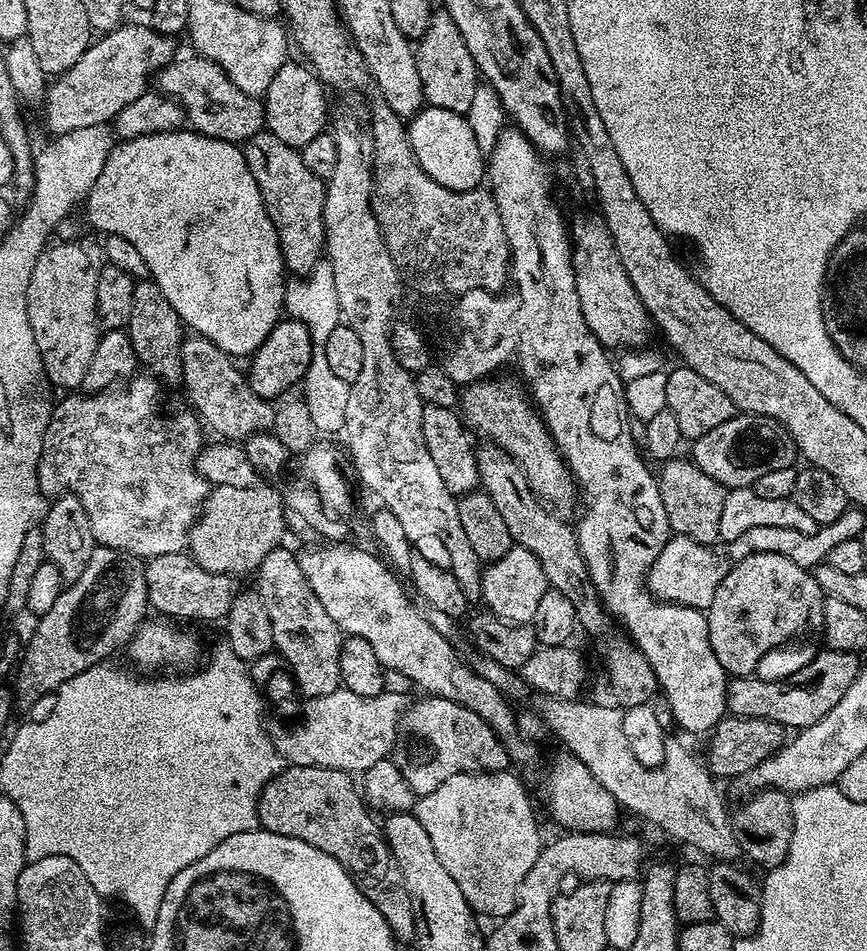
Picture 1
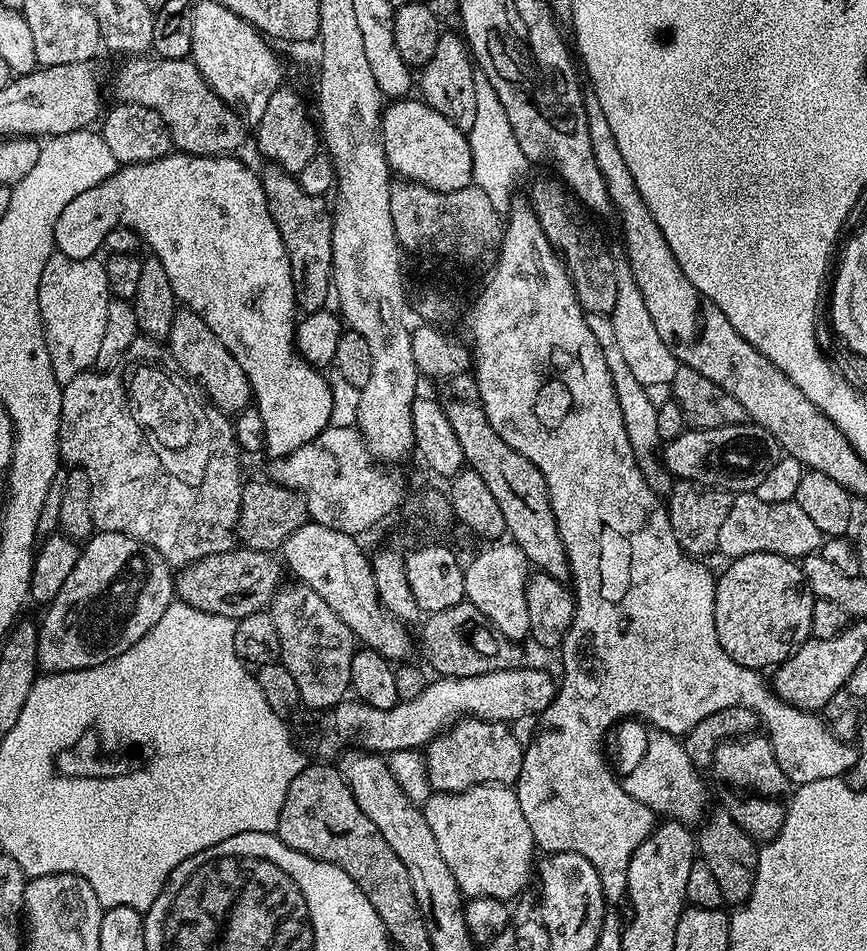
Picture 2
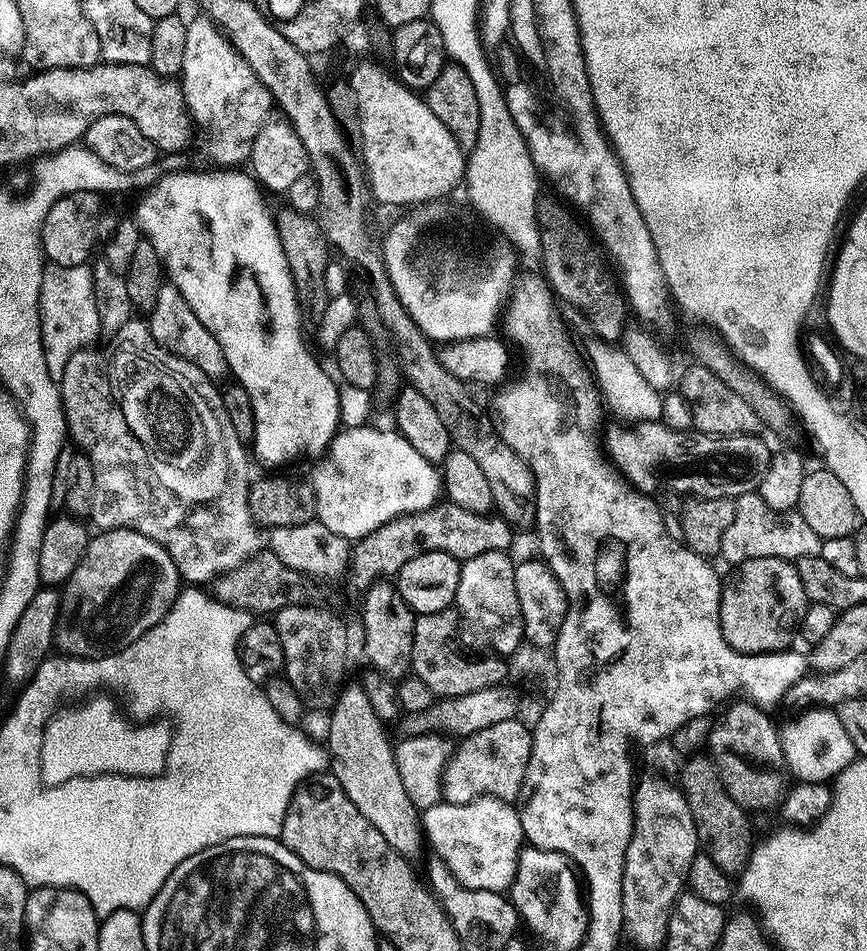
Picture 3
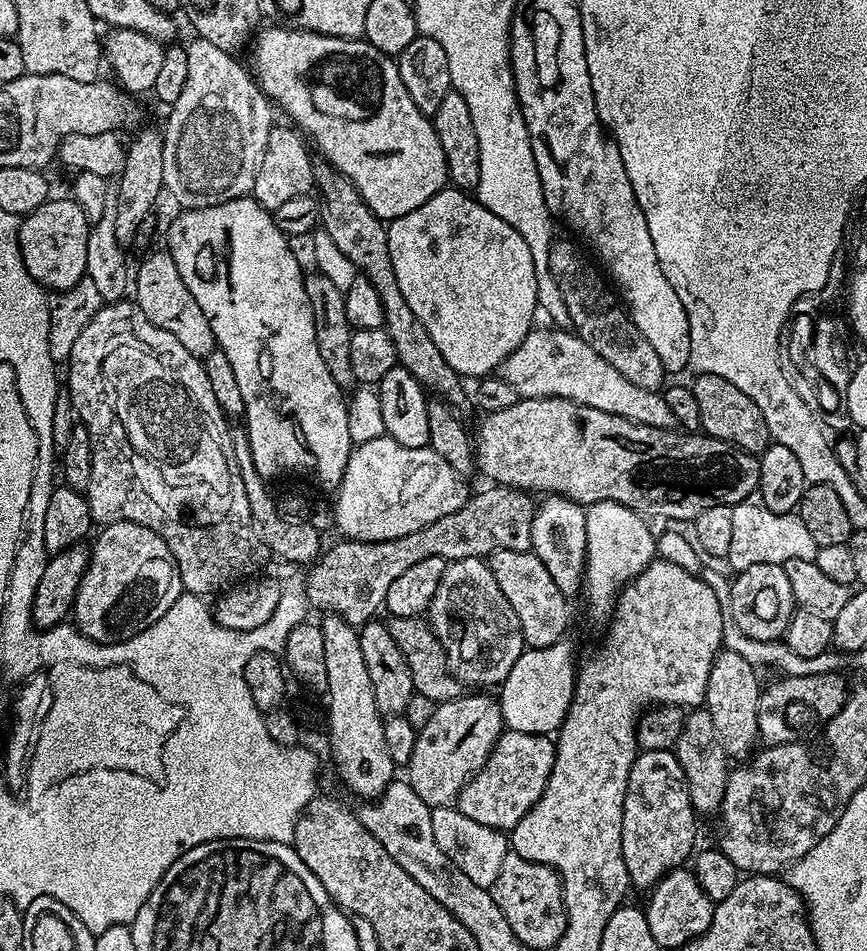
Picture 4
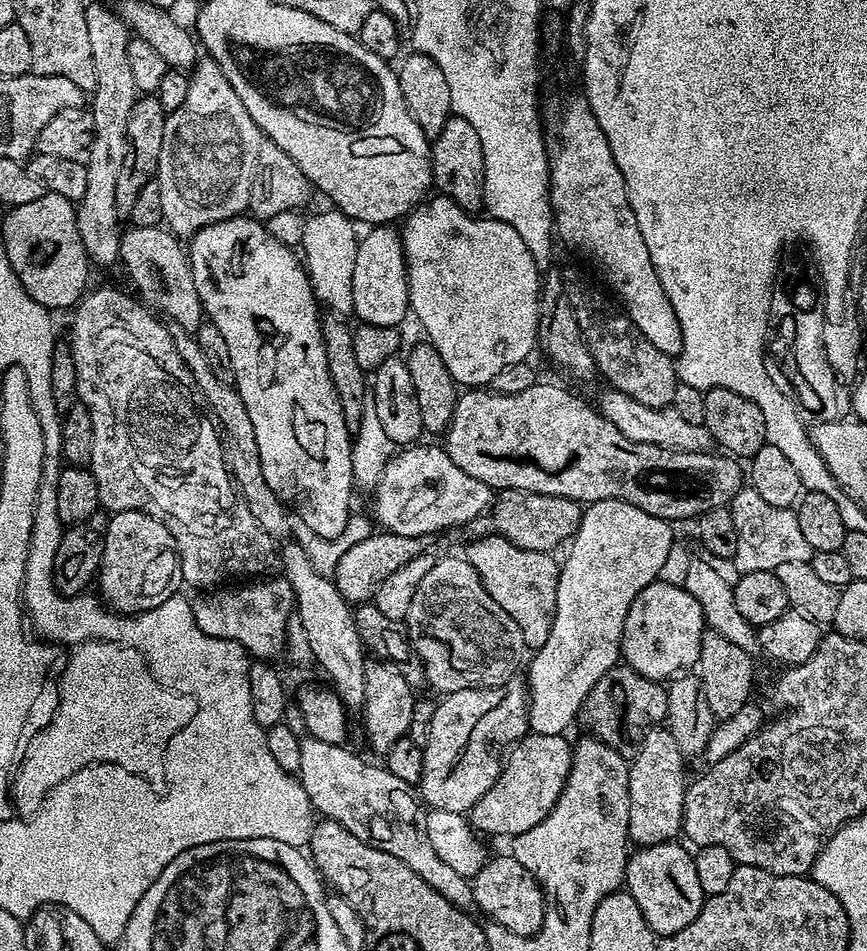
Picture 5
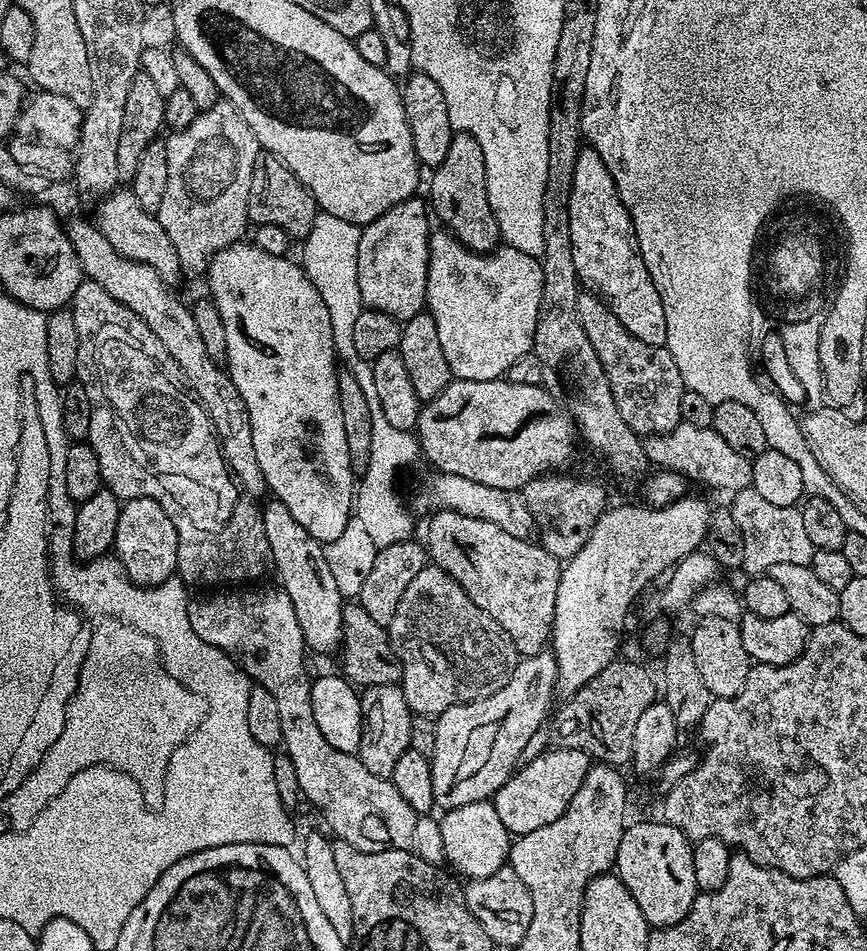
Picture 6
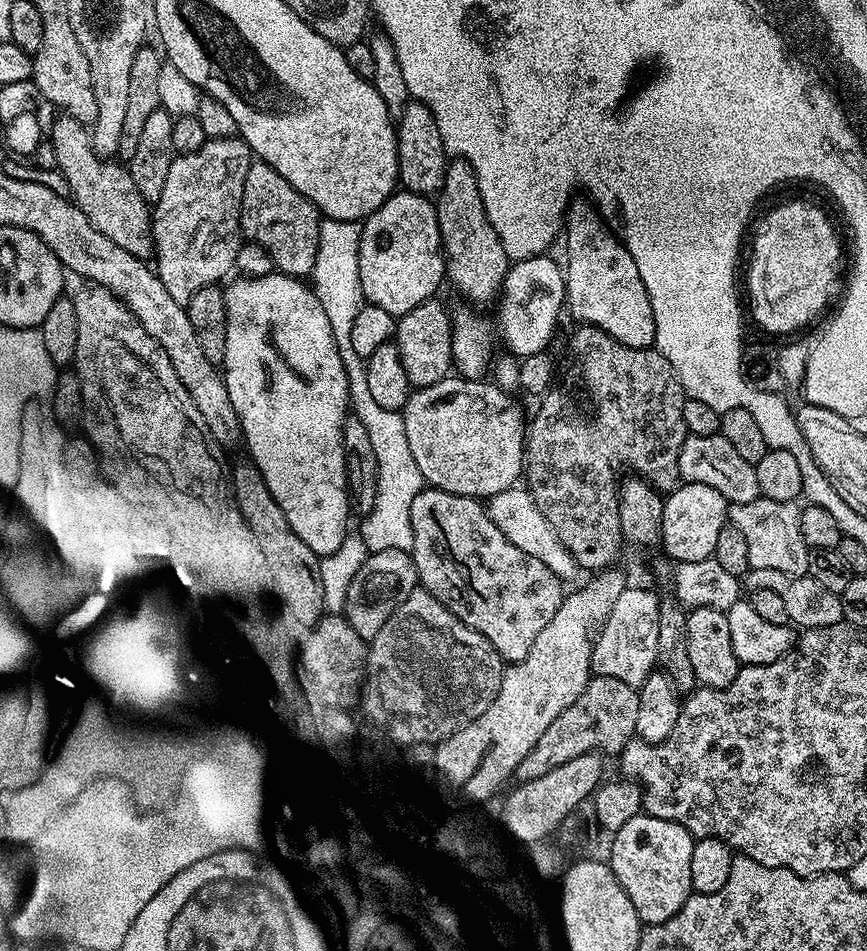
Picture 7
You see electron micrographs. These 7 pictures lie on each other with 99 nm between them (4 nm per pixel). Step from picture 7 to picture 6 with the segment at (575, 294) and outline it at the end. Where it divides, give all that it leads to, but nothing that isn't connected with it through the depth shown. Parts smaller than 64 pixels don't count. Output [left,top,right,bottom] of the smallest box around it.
[568,146,666,346]

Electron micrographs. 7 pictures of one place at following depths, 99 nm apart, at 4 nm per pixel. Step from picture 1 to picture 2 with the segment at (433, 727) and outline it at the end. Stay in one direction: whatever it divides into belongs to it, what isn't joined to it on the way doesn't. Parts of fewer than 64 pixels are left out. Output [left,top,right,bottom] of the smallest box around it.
[426,718,525,792]

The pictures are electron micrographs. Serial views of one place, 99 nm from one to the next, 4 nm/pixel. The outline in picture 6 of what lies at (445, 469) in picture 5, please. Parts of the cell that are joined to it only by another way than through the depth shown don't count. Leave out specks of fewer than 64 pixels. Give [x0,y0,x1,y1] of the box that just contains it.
[420,474,537,540]

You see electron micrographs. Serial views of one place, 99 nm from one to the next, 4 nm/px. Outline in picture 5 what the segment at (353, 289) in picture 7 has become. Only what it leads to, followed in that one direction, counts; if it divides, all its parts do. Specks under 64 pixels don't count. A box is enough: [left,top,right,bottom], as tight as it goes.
[300,208,359,316]

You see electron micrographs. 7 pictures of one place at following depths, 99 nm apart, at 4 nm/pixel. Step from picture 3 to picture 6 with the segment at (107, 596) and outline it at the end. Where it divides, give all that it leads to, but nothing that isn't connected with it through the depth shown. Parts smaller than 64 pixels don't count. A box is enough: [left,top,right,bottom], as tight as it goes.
[114,496,178,586]

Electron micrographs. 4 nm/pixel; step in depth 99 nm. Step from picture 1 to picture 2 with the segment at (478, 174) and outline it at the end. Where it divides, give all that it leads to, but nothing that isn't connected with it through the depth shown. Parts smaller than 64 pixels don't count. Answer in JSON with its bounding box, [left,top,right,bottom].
[380,98,472,192]

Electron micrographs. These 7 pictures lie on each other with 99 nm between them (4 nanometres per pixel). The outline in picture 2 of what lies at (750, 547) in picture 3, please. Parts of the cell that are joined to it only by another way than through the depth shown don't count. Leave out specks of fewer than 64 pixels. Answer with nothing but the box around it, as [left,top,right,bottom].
[716,491,825,561]

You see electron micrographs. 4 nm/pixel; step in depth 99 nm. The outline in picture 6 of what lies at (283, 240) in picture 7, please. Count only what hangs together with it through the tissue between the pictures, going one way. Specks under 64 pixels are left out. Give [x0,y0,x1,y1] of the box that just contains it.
[248,151,318,238]

